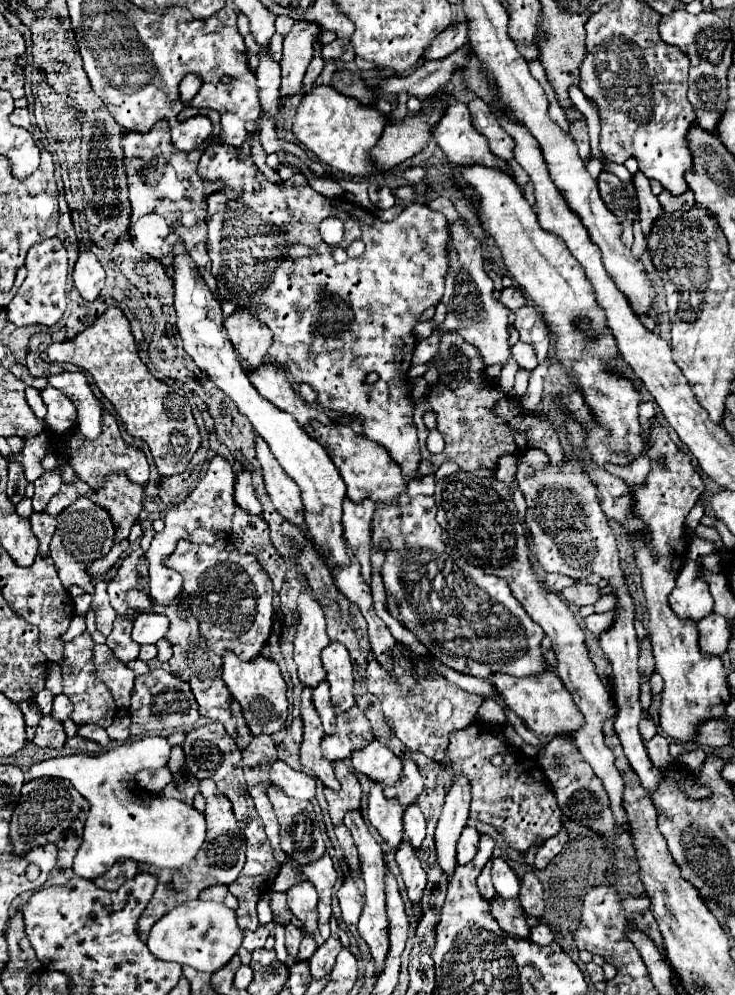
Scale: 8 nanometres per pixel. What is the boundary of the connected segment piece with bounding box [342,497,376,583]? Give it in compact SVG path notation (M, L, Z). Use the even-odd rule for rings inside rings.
M348 497L344 499L344 537L348 547L352 549L354 557L362 565L362 577L366 583L372 579L372 567L370 567L370 523L374 515L376 505L372 501L360 501L352 503Z

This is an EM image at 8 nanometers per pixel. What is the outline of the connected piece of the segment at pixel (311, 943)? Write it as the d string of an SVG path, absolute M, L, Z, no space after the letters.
M304 933L302 943L300 943L300 953L298 953L296 959L298 959L298 961L310 959L314 951L316 951L316 941L314 941L314 937L310 937L310 933Z

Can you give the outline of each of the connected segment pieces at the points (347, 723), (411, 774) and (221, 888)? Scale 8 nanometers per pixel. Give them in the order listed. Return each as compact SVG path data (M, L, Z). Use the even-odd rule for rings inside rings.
M356 705L336 715L336 731L322 739L322 753L328 761L346 759L354 749L362 749L374 739L366 715Z
M402 757L402 777L398 779L398 785L386 785L384 793L386 797L398 797L398 801L404 807L408 807L418 799L422 789L424 789L424 781L416 763L408 757Z
M212 885L208 889L204 889L200 895L198 895L200 901L218 901L218 903L224 903L228 905L230 909L238 909L238 899L228 891L226 885Z

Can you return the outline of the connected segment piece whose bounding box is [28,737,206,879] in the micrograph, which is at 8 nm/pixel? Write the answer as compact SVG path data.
M136 737L100 755L66 755L40 761L28 769L30 779L68 779L90 803L84 843L74 857L76 875L100 877L122 857L154 867L182 867L194 859L206 839L206 815L182 801L146 793L134 781L138 771L164 767L168 757L170 743L166 737Z

